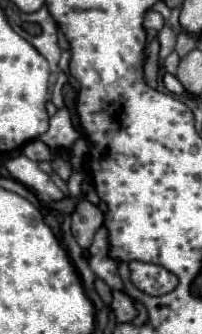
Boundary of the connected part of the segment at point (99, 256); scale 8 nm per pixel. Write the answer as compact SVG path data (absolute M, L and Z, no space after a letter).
M99 228L97 234L95 234L95 238L93 238L93 244L91 244L91 248L89 248L89 254L91 254L89 266L91 266L91 270L95 272L95 276L99 276L101 280L107 282L109 288L113 288L113 290L123 290L121 278L119 278L119 274L117 274L117 266L115 266L115 262L107 256L107 246L109 246L109 242L107 242L107 230L105 230L105 228Z

